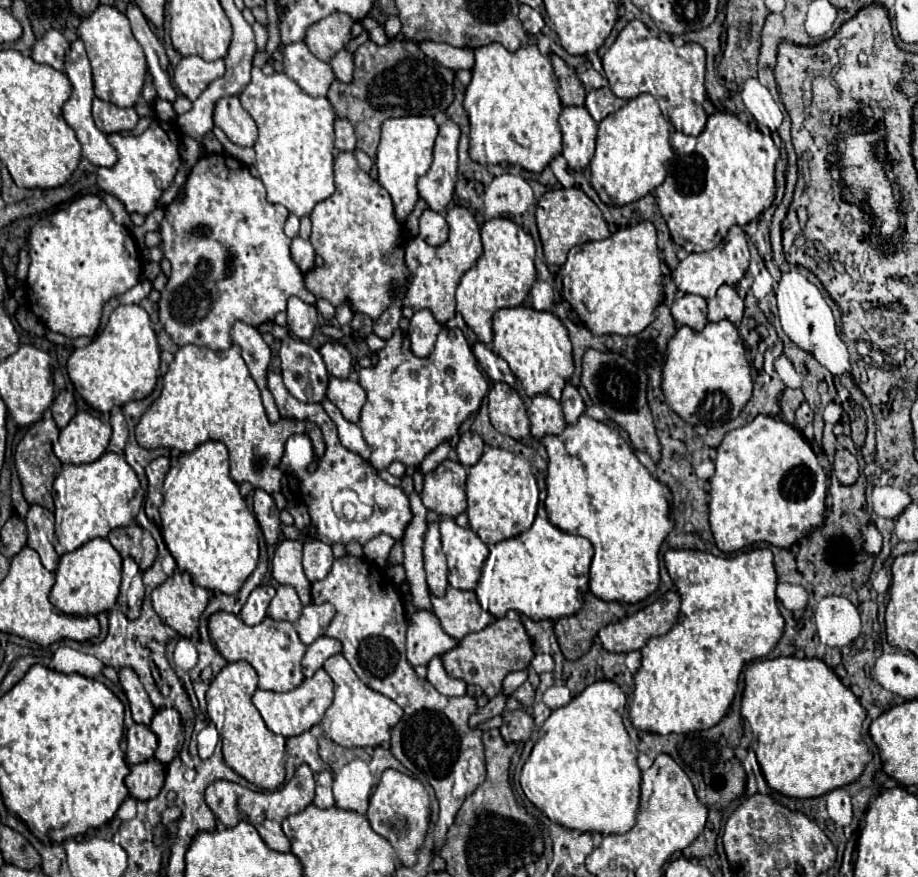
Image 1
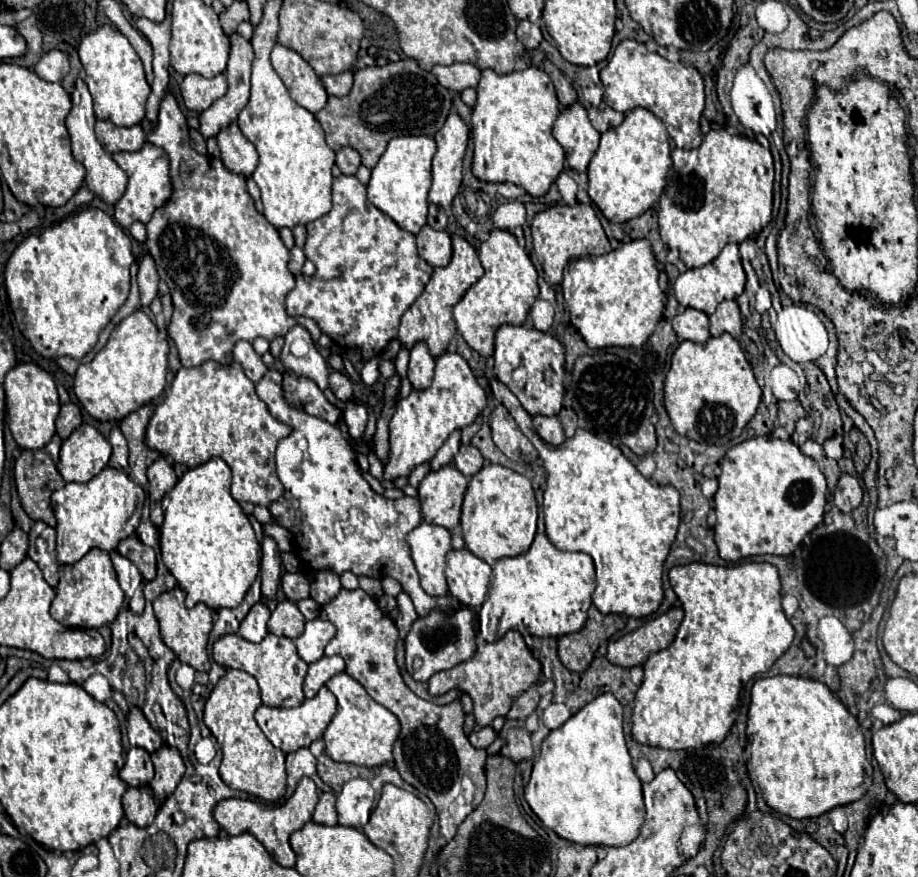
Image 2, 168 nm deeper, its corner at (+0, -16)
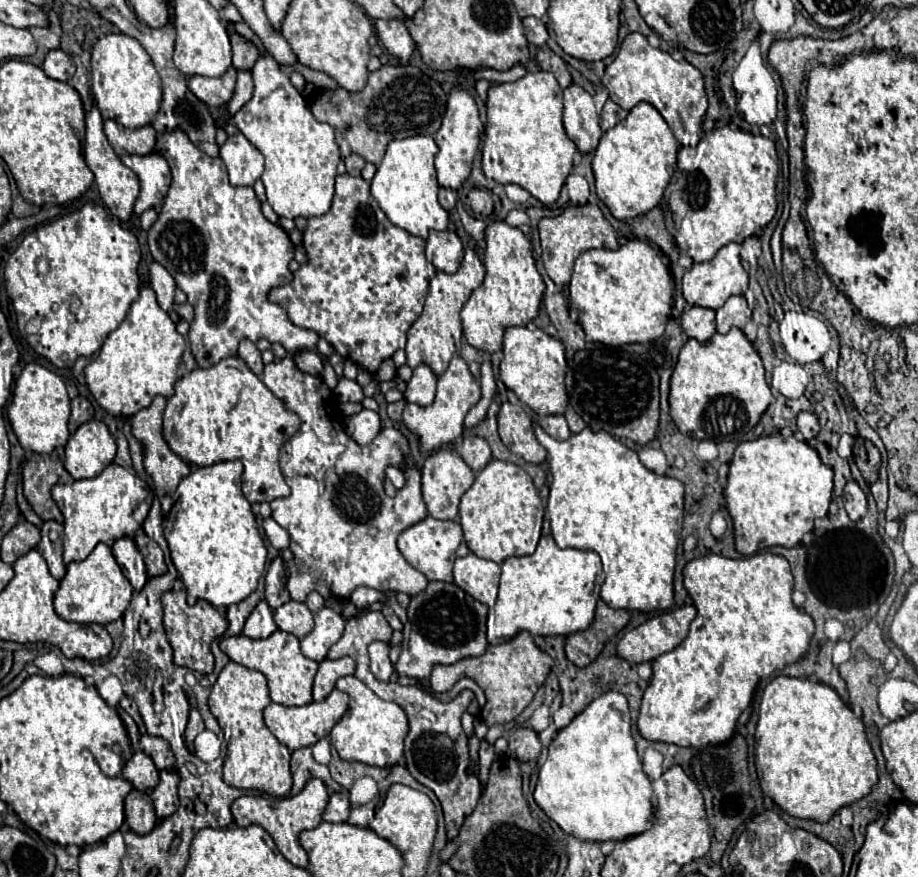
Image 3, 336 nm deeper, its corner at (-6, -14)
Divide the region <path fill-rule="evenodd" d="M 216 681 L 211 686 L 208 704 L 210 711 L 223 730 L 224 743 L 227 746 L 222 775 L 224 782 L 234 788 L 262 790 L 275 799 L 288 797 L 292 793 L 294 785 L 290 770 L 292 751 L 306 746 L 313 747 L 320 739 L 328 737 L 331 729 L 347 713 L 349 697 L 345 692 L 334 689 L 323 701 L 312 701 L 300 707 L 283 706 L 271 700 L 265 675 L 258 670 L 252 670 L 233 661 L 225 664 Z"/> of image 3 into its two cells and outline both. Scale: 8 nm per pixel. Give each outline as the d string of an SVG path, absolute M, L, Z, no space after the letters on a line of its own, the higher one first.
M230 661L221 669L216 681L211 686L208 704L223 730L227 746L224 782L234 788L262 790L275 799L288 797L294 785L290 770L292 751L281 744L265 724L264 708L272 701L267 678L258 670Z
M334 689L325 700L320 702L312 701L300 707L283 706L271 701L264 708L264 721L269 731L275 735L275 738L281 744L290 751L295 751L306 746L313 747L320 739L328 737L331 729L347 713L348 705L349 697L347 694L339 689Z

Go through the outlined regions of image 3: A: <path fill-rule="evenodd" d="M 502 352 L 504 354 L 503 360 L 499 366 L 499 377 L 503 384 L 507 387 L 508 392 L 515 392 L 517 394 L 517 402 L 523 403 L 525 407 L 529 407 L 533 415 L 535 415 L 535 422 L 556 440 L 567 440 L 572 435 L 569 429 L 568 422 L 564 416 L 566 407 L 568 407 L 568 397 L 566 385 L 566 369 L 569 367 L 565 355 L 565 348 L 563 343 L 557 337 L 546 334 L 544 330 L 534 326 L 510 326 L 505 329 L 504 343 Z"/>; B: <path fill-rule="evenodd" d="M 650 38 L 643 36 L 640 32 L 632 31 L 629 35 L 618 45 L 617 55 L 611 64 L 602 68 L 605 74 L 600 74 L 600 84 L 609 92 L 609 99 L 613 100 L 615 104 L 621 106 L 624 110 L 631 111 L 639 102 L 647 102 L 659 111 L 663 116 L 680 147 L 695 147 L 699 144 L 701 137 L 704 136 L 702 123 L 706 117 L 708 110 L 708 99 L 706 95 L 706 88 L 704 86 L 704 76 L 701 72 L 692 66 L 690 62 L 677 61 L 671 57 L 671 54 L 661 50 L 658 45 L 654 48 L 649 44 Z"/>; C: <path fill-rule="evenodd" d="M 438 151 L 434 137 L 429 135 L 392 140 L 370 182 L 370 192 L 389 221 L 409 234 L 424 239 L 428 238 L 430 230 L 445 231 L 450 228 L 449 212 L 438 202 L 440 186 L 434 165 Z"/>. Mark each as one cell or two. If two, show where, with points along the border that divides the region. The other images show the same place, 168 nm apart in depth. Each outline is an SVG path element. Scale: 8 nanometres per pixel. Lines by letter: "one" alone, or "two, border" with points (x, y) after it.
A: two, border (563, 415), (537, 414), (535, 416)
B: one
C: one

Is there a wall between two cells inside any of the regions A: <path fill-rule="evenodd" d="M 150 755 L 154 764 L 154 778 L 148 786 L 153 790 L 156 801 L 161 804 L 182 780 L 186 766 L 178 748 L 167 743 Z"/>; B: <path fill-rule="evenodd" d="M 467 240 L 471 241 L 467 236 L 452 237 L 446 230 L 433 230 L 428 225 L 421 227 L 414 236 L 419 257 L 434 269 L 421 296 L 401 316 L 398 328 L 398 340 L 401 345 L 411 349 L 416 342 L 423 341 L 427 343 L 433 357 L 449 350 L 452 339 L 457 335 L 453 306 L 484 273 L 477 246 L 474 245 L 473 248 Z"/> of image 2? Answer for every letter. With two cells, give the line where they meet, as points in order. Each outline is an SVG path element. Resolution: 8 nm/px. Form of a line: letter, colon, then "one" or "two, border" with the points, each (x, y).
A: one
B: two, border (452, 237), (450, 260), (444, 266), (437, 266), (434, 269)

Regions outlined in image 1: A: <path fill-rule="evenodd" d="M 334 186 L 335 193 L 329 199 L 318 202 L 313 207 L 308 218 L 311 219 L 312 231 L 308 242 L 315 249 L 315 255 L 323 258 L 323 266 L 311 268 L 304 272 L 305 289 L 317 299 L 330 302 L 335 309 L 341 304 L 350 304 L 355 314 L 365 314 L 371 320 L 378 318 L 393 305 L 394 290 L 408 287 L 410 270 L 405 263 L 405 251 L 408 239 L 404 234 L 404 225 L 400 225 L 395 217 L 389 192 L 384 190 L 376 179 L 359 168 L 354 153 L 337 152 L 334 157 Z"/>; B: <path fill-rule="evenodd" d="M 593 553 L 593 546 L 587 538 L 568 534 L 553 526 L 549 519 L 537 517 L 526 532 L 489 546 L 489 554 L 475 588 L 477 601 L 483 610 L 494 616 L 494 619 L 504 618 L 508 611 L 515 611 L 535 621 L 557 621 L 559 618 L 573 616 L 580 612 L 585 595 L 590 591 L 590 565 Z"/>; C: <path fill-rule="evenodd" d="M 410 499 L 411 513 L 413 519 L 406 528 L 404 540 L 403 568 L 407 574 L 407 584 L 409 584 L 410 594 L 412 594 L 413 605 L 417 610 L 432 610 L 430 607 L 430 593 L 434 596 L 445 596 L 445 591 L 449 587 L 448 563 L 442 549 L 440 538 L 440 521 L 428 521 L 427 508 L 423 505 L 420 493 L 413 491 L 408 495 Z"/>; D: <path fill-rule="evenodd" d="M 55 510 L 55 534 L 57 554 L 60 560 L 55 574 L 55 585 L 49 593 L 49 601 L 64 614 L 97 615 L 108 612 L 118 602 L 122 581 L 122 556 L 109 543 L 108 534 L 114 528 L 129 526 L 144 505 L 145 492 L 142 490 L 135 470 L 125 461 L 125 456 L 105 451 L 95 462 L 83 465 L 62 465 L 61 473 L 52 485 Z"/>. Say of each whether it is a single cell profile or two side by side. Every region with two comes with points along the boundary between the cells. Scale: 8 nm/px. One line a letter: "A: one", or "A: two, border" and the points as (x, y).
A: one
B: one
C: two, border (428, 521), (422, 538), (422, 558), (426, 586), (430, 592)
D: two, border (107, 539), (100, 536), (93, 537), (75, 549), (60, 555)

